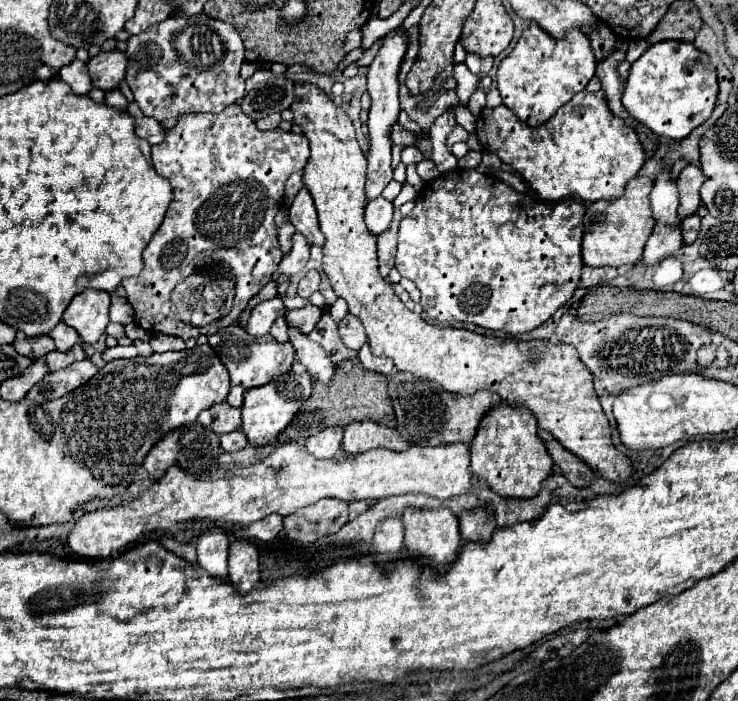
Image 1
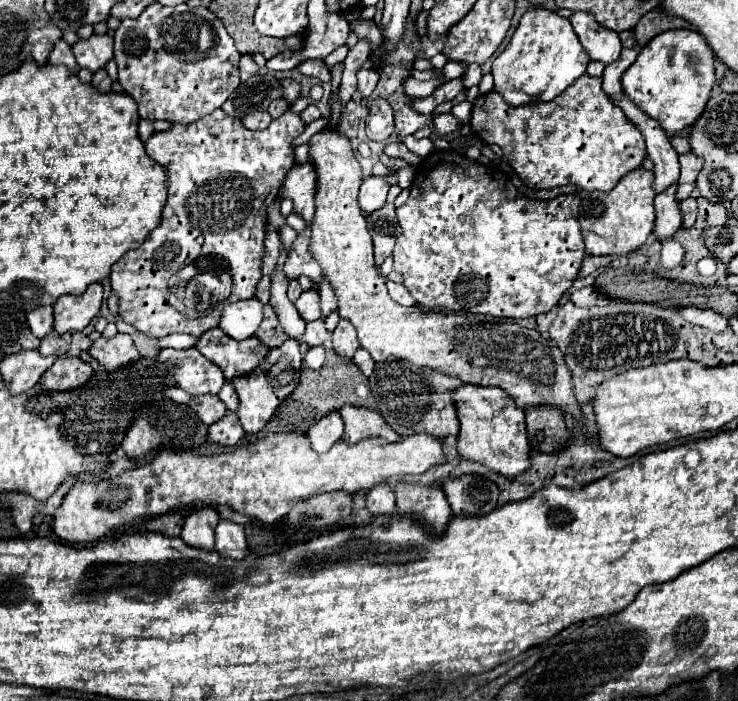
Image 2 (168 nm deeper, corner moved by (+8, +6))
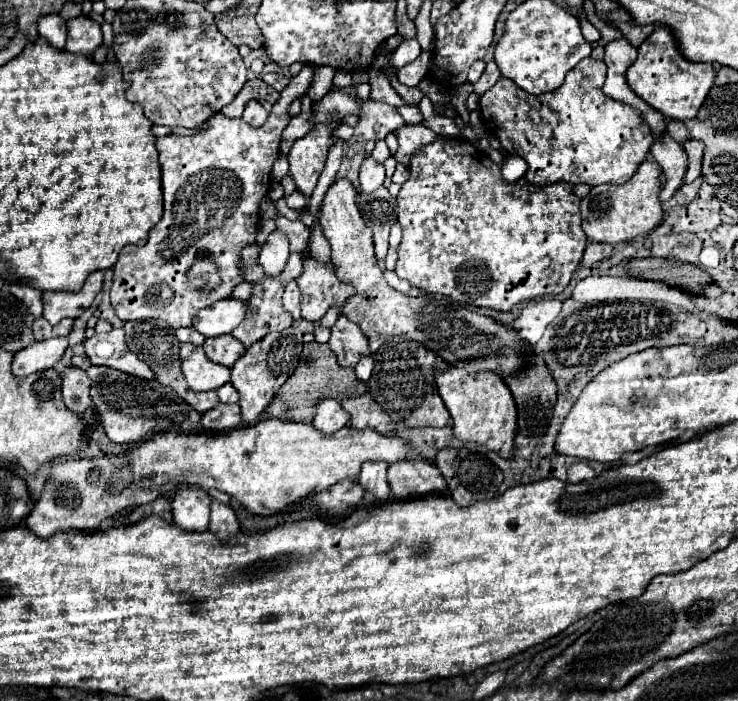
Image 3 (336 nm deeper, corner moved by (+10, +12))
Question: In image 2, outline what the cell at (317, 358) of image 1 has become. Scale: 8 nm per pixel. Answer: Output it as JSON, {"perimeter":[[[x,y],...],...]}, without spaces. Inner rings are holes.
{"perimeter":[[[274,270],[270,274],[270,282],[272,282],[272,296],[270,296],[270,306],[274,308],[274,312],[278,314],[280,324],[284,326],[286,334],[294,340],[300,340],[306,328],[306,322],[300,318],[296,306],[286,298],[286,288],[288,288],[288,276],[282,270]]]}

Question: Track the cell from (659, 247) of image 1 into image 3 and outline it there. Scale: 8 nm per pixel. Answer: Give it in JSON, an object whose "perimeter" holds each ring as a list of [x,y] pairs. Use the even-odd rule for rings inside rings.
{"perimeter":[[[668,134],[664,136],[664,142],[654,142],[650,152],[652,152],[654,160],[662,166],[662,170],[666,174],[666,184],[660,192],[660,202],[666,202],[682,186],[682,178],[686,174],[688,160],[686,160],[682,144],[672,140]]]}

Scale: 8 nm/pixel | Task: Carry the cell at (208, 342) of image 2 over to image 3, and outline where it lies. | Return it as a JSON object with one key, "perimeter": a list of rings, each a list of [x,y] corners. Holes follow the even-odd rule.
{"perimeter":[[[224,334],[224,336],[216,336],[216,338],[206,338],[206,342],[202,344],[206,356],[216,362],[216,364],[224,364],[224,366],[232,366],[238,358],[244,356],[246,348],[244,344],[234,338],[232,334]]]}

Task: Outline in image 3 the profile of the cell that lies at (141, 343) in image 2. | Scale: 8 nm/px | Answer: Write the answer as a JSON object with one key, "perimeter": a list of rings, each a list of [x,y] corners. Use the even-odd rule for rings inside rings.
{"perimeter":[[[126,322],[124,324],[124,332],[126,332],[126,342],[128,348],[138,354],[140,360],[148,362],[148,366],[152,366],[152,370],[158,374],[158,380],[166,386],[170,386],[172,390],[176,390],[180,394],[180,398],[184,398],[184,402],[188,402],[190,406],[194,406],[198,412],[208,412],[212,410],[212,406],[218,404],[218,394],[214,390],[208,392],[194,392],[186,386],[182,370],[180,370],[180,356],[178,356],[178,346],[180,342],[176,340],[176,336],[172,334],[172,330],[164,324],[154,324],[154,322]]]}

